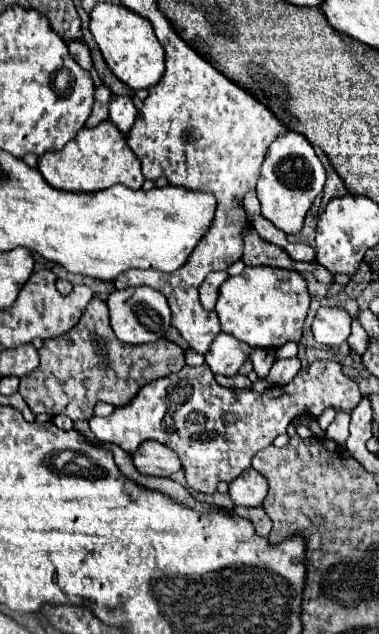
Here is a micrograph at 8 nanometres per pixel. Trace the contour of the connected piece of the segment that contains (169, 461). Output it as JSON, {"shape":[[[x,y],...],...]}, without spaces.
{"shape":[[[145,441],[145,443],[141,443],[141,447],[137,451],[129,453],[129,455],[141,475],[169,477],[181,469],[177,455],[169,447],[165,447],[157,441]]]}

